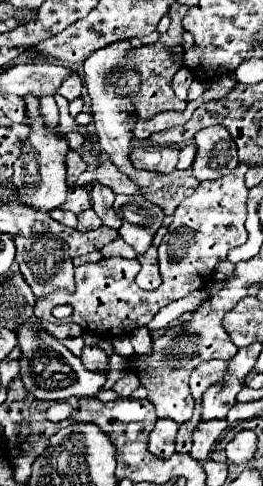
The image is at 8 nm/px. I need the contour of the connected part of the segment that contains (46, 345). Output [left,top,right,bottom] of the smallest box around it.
[17,318,105,400]

